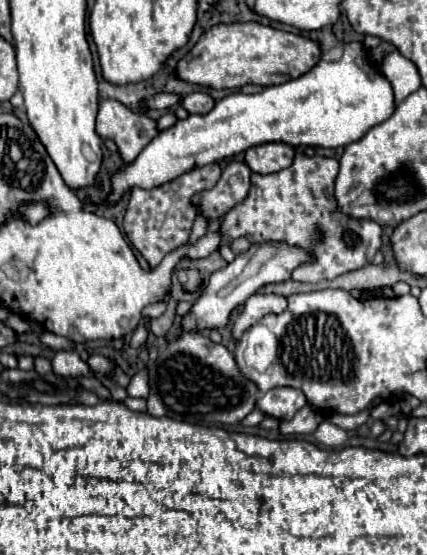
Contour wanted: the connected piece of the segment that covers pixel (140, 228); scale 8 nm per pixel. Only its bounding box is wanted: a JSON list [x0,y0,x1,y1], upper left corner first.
[124,164,220,268]

